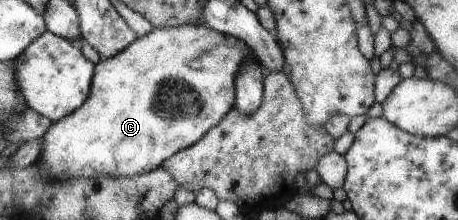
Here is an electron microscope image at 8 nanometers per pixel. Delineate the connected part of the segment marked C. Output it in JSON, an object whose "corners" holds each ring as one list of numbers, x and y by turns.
{"corners":[[197,24,153,28,151,32,94,68,87,101,68,116,52,123,42,137,40,158,35,162,48,178,135,176,167,161,172,154,195,145,235,106,236,72,244,62,257,62,246,42]]}

